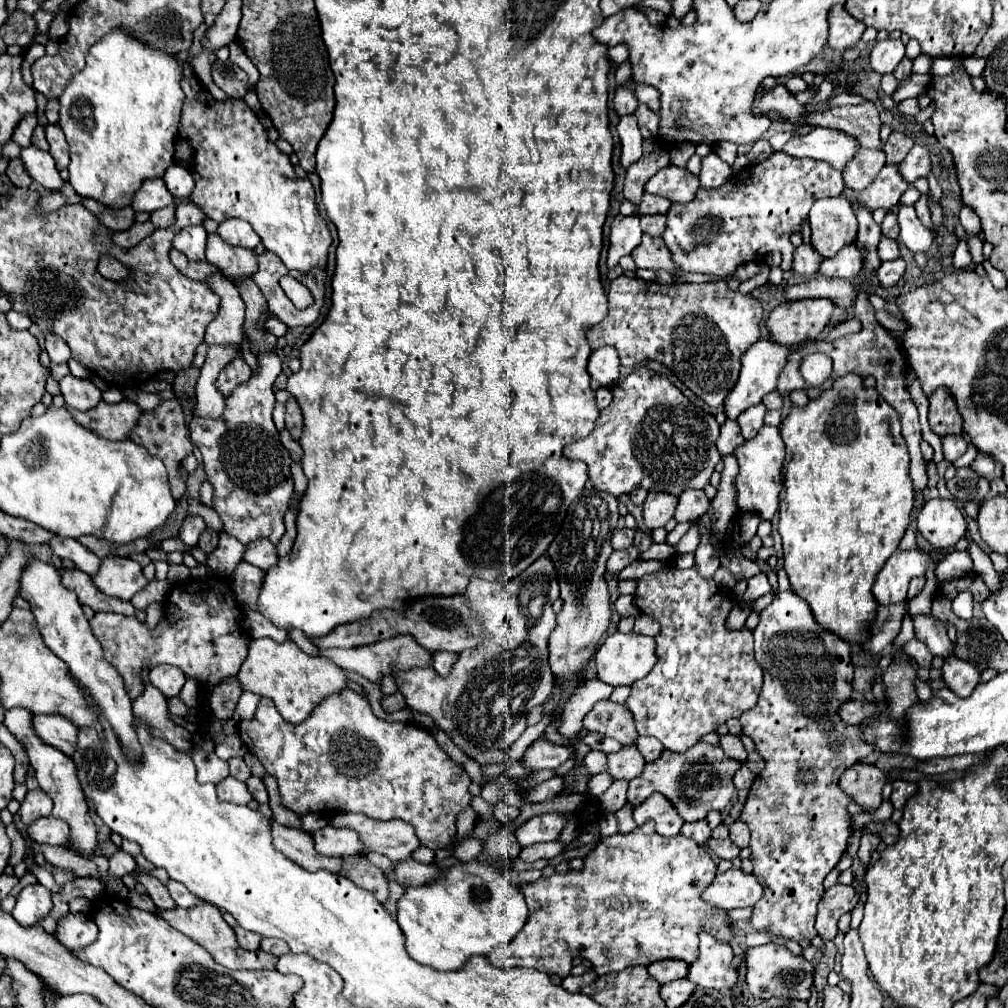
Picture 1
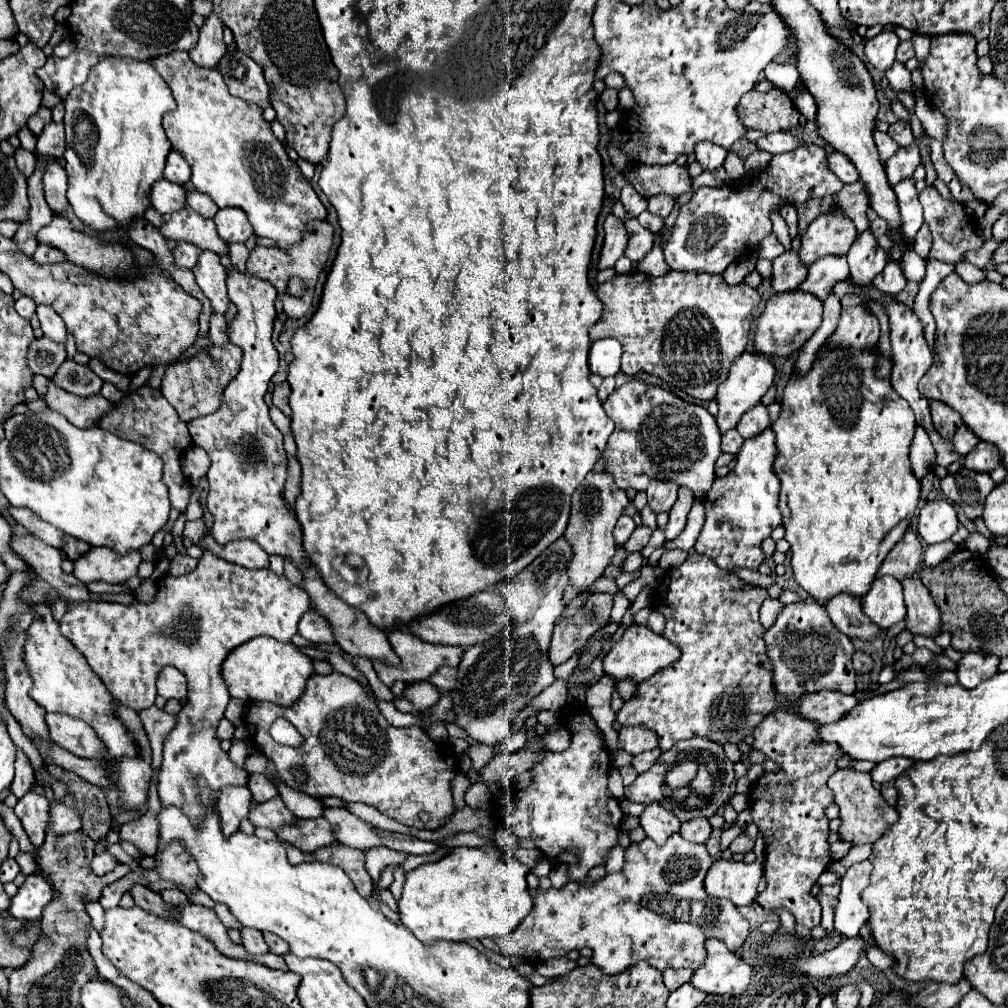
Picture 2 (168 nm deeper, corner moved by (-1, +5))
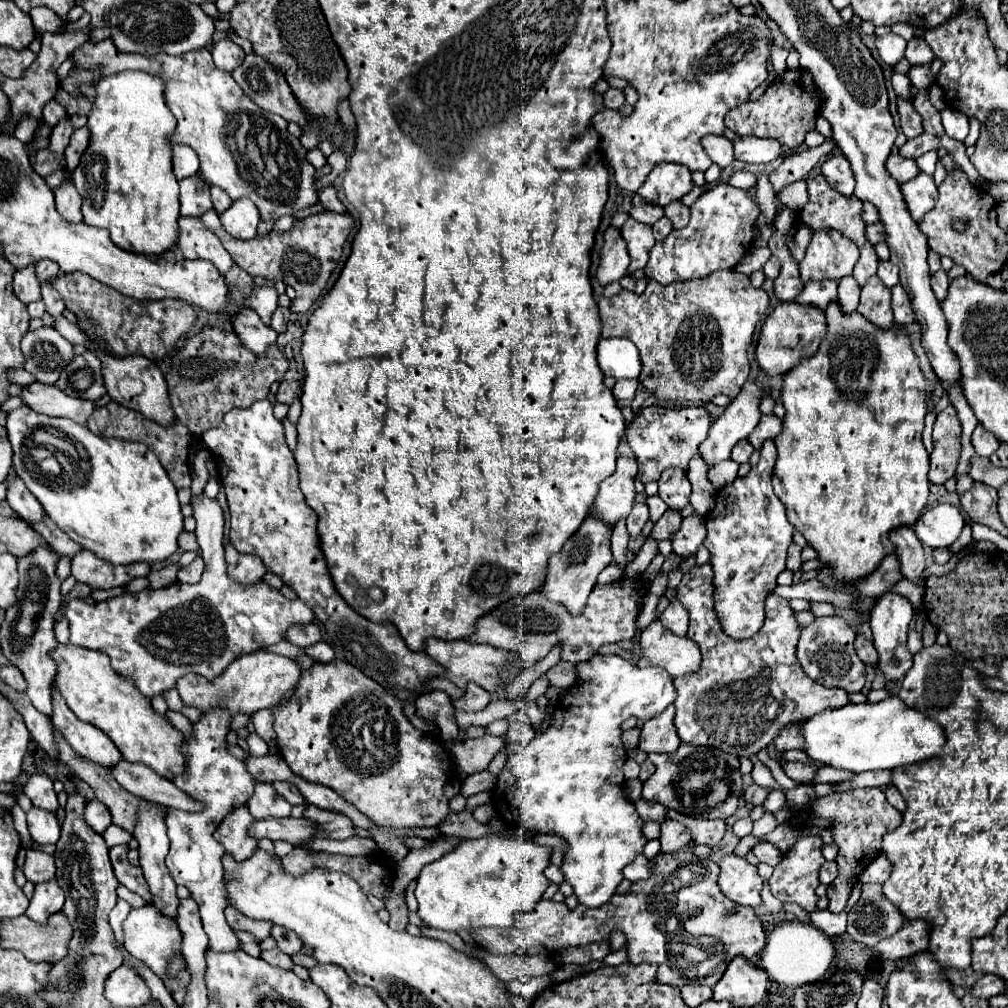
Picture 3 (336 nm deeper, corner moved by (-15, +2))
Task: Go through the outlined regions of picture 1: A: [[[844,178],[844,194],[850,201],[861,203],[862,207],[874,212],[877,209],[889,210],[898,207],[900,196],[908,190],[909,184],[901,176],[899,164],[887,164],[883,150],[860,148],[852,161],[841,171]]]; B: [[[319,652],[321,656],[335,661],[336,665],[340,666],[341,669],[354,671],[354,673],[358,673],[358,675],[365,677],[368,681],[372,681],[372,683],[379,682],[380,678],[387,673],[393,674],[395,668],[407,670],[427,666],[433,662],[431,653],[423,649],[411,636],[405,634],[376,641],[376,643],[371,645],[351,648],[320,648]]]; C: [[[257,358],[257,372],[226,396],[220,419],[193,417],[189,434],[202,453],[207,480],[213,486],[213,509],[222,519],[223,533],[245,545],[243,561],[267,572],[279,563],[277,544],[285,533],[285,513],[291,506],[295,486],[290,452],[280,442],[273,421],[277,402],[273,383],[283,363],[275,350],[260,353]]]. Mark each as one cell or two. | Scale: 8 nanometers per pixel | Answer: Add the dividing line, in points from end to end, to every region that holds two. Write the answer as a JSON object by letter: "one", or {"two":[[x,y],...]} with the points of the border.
{"A":{"two":[[886,163],[861,191],[846,189]]},"B":"one","C":{"two":[[245,545],[263,536],[266,536],[276,545]]}}

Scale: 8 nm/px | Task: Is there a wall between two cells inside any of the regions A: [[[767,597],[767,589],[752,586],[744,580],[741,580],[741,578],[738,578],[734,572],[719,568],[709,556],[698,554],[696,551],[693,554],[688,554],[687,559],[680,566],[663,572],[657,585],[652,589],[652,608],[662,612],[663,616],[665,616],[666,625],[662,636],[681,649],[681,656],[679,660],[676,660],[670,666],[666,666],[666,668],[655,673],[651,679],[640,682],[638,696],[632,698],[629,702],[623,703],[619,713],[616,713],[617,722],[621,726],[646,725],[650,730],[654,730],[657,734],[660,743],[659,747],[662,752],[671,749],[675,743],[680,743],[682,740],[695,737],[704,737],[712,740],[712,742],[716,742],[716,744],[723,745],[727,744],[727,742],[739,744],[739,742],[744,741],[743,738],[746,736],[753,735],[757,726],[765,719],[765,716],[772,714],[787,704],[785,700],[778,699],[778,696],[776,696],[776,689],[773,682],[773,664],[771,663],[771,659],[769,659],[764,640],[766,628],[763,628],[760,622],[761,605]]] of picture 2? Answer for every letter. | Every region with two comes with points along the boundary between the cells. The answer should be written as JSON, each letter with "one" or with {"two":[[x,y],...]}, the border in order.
{"A":"one"}

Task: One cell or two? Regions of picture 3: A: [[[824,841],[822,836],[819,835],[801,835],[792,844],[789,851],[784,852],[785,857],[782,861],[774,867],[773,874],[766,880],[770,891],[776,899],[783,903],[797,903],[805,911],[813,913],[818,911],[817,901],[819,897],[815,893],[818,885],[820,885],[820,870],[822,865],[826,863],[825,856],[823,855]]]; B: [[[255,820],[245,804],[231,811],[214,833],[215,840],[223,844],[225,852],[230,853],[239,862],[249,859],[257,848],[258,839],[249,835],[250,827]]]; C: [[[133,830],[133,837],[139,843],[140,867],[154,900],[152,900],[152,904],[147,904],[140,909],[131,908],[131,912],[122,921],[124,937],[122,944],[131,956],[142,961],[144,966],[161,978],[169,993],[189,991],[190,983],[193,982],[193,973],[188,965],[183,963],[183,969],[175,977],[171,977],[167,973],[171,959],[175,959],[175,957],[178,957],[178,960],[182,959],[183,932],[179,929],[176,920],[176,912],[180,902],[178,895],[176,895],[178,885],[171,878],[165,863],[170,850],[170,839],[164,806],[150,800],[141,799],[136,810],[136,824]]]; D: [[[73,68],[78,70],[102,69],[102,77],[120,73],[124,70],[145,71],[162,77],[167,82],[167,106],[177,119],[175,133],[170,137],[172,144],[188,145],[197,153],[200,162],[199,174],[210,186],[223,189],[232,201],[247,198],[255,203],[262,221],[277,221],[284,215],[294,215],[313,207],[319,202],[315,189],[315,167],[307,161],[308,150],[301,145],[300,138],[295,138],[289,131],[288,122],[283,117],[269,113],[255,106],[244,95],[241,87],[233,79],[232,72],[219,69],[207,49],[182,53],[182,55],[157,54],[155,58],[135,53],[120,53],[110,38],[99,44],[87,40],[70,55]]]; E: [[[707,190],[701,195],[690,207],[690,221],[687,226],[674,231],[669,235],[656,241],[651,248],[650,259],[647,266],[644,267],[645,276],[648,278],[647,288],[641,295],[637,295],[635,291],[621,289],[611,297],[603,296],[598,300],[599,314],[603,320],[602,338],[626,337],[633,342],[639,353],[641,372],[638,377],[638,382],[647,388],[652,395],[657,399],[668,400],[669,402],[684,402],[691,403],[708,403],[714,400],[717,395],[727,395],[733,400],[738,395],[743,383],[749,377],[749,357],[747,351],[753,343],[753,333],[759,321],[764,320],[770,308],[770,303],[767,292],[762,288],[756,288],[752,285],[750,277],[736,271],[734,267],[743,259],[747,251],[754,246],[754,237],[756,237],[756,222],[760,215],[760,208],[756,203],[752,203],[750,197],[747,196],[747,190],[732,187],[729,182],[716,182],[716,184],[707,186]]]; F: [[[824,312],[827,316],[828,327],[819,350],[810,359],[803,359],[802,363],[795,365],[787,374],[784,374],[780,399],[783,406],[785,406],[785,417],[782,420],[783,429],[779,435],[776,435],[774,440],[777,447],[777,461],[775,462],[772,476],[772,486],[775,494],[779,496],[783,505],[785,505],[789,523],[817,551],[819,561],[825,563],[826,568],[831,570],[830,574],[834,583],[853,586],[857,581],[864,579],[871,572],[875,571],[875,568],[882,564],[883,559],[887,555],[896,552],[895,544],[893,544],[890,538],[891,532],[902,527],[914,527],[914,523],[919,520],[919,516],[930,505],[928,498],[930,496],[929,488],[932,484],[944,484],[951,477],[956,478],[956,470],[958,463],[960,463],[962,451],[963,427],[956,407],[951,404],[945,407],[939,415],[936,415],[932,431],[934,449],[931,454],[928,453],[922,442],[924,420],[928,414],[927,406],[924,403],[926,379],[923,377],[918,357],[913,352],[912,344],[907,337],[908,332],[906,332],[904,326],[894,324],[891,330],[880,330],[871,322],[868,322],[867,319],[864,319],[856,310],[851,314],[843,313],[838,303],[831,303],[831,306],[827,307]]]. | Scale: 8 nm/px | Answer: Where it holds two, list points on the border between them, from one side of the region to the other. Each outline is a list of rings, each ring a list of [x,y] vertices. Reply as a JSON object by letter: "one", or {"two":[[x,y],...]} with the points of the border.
{"A":"one","B":"one","C":{"two":[[152,903],[165,914],[175,918]]},"D":"one","E":{"two":[[734,268],[714,270],[698,278],[668,283],[648,278]]},"F":{"two":[[930,454],[927,476],[932,483]]}}

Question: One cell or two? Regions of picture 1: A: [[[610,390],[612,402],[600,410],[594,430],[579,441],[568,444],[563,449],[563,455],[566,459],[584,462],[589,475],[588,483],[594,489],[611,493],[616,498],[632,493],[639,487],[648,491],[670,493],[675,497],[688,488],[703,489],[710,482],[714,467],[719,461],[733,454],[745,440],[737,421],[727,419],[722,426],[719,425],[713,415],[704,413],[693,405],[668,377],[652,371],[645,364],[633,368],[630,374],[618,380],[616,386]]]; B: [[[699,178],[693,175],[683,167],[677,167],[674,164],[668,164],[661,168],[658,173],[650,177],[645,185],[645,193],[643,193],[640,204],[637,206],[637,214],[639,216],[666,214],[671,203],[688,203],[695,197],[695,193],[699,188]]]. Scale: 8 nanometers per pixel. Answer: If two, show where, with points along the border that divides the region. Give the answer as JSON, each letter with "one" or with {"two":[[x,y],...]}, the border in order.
{"A":{"two":[[721,426],[715,446],[722,458]]},"B":{"two":[[645,192],[660,194],[671,202]]}}

